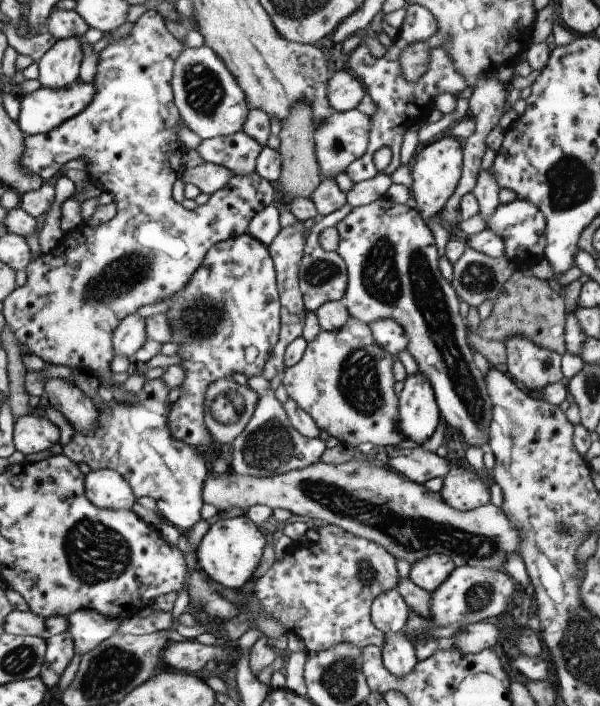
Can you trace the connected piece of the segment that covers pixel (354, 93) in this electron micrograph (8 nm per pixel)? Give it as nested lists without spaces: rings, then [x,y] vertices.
[[[344,69],[335,72],[328,81],[328,102],[336,112],[356,109],[365,95],[364,84]]]

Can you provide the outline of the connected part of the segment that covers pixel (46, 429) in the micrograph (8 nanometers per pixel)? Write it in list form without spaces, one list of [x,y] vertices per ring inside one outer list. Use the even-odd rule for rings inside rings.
[[[24,415],[14,419],[13,443],[22,454],[38,454],[59,442],[60,429],[46,416]]]

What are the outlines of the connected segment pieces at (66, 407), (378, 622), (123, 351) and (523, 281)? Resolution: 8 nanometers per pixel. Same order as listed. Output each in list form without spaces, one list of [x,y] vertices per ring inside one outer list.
[[[52,378],[44,382],[44,395],[49,399],[50,405],[67,418],[74,430],[96,430],[99,409],[78,386],[62,378]]]
[[[392,588],[372,602],[371,619],[374,626],[385,635],[394,634],[406,626],[408,610],[408,605],[397,588]]]
[[[134,313],[118,324],[112,339],[114,355],[118,354],[118,356],[127,356],[130,360],[133,359],[135,352],[144,346],[148,338],[144,320],[146,317]]]
[[[517,268],[506,280],[502,294],[494,300],[491,314],[480,321],[478,334],[486,340],[503,343],[509,337],[523,336],[542,348],[563,355],[566,351],[566,318],[564,298],[555,292],[547,281]]]

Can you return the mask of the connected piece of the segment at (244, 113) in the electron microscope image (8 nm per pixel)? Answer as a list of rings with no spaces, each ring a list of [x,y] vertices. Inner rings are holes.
[[[207,46],[182,50],[174,64],[171,87],[181,119],[202,140],[232,136],[244,128],[250,114],[246,96],[222,58]]]

